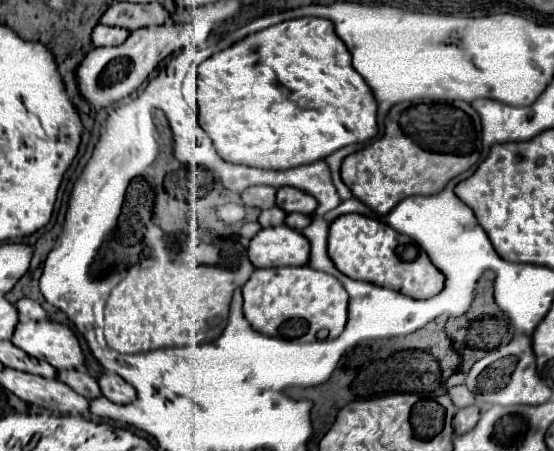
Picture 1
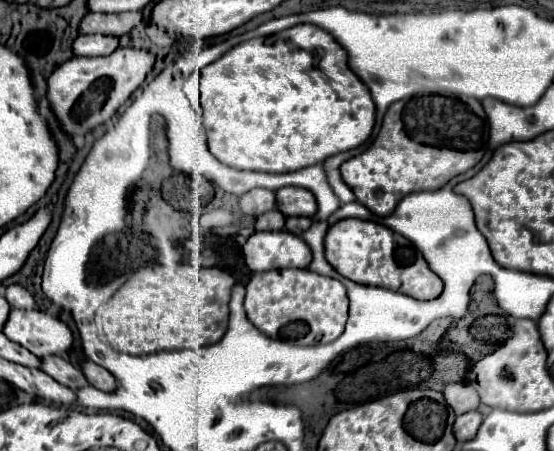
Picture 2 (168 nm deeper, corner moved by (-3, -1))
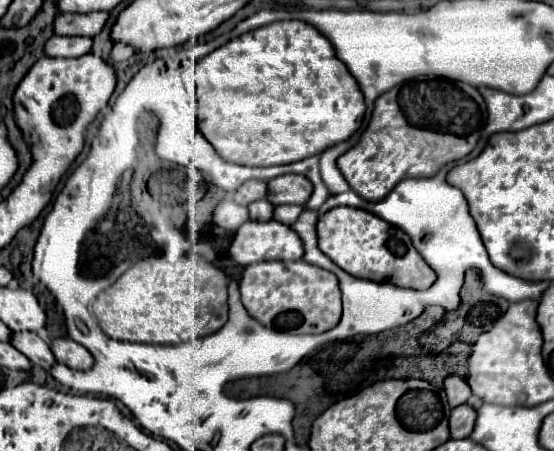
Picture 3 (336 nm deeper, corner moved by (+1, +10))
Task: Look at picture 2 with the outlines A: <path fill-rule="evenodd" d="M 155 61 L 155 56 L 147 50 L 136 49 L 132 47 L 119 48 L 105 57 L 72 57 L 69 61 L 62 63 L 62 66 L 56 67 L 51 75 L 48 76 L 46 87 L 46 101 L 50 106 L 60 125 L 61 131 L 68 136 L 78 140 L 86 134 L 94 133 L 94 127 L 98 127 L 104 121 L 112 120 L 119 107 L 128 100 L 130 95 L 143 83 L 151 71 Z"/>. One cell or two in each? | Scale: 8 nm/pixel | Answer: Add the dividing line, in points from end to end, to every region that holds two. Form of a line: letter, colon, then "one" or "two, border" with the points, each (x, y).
A: one

